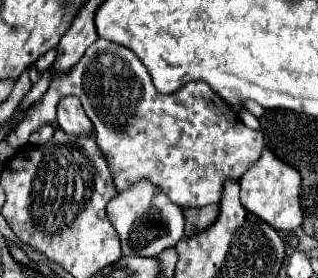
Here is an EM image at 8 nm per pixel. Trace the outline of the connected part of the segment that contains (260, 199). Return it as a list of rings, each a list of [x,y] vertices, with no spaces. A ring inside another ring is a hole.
[[[263,149],[257,163],[253,163],[241,177],[241,203],[247,211],[267,221],[277,231],[295,231],[301,225],[301,175],[291,165],[279,161],[269,149]]]

